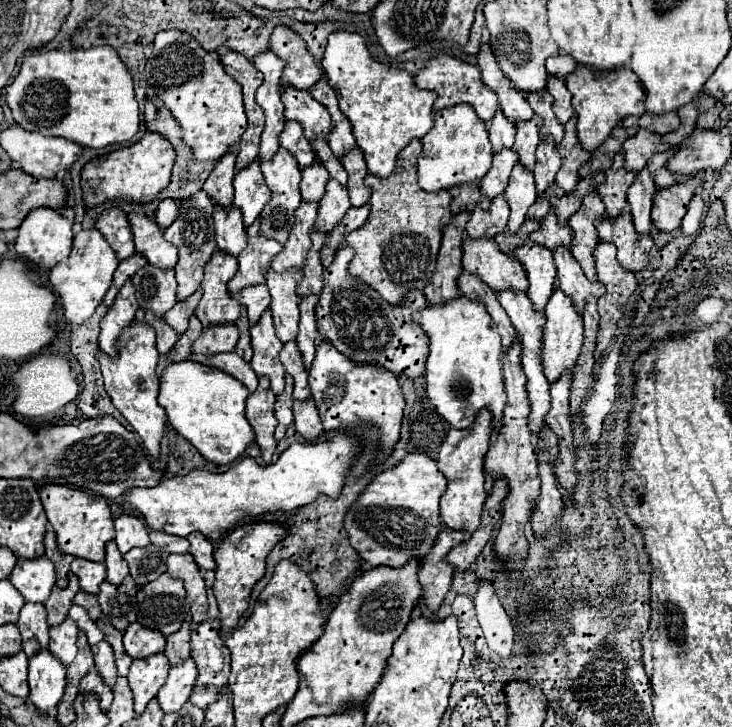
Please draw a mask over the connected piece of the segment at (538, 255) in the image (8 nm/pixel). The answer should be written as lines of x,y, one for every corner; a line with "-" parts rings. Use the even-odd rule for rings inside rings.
526,242
514,248
514,256
526,268
526,276
530,280
528,296
534,302
534,310
542,312
554,290
554,280
556,280
556,266
552,252
548,252
548,248
540,248
538,244

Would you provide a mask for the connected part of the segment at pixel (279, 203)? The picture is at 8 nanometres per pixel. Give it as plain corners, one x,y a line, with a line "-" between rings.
278,148
276,156
272,156
272,160
262,160
260,162
260,170
264,174
264,182
266,186
272,190
272,198
270,202
264,206
262,214
260,214
260,230
264,236
278,240
280,244
284,244
288,240
288,234
294,226
294,210
300,206
302,196
300,196
300,168
296,164
296,158
286,150
286,148

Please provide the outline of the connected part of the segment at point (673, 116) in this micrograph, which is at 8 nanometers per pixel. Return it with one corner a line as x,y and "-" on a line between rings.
668,112
664,116
644,114
644,116
626,116
622,120
622,126
642,126
656,134
668,134
680,126
680,120
678,120
676,112

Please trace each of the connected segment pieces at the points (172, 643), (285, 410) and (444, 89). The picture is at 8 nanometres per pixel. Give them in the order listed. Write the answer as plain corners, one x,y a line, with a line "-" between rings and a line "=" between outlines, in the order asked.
184,622
176,634
166,638
164,654
172,666
180,664
182,660
186,660
190,656
190,624
188,622
=
286,374
286,388
282,394
276,396
276,420
278,420
278,426
276,426
276,440
282,440
284,434
286,434
286,428
292,424
294,420
294,414
292,414
292,376
=
436,54
432,56
426,66
414,76
414,84
422,90
434,90
438,94
436,102
434,102
434,110
442,110
460,102
468,102
474,106
476,114
488,122
494,112
498,110
498,100
496,100
496,92
492,92
492,88
488,88
482,78
480,78
480,70
478,66
472,66
468,62
462,62
458,58
452,58
448,54

